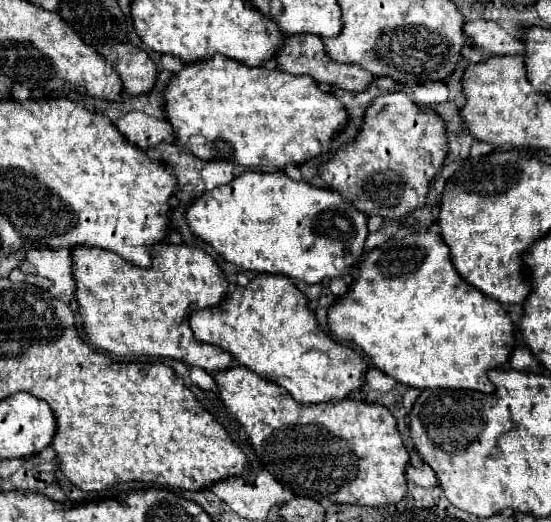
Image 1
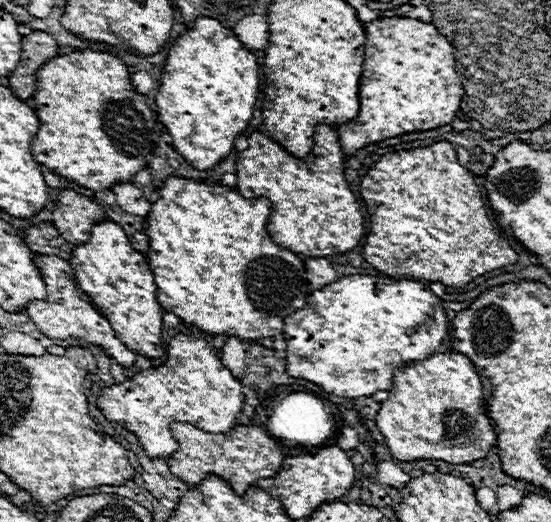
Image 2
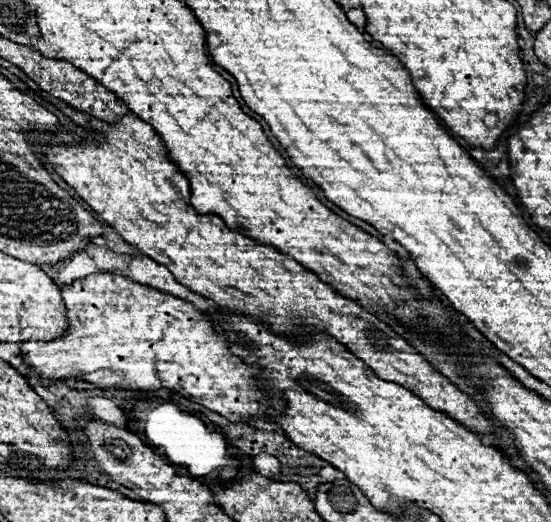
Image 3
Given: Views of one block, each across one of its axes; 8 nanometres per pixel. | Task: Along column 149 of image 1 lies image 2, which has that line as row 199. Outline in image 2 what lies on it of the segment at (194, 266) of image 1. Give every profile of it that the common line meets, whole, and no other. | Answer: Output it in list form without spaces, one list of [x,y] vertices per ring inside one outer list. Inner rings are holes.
[[[316,126],[312,152],[300,160],[260,130],[252,132],[248,142],[250,146],[240,152],[242,162],[238,160],[236,168],[238,192],[244,198],[264,196],[272,202],[268,232],[278,246],[310,258],[344,254],[358,246],[364,236],[364,218],[344,178],[344,156],[332,126]]]

